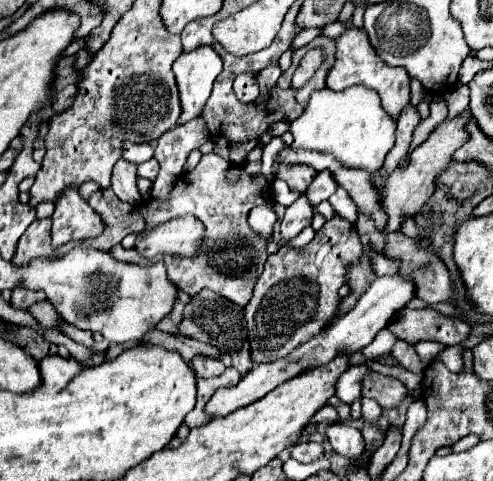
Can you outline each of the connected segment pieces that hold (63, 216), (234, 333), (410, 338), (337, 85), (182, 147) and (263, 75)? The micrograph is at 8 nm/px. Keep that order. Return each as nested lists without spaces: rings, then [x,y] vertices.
[[[78,186],[66,188],[52,214],[52,244],[62,246],[70,240],[94,238],[104,230],[102,218],[80,196]]]
[[[202,290],[198,296],[194,296],[190,300],[190,304],[186,304],[184,320],[182,320],[182,334],[196,338],[200,342],[212,344],[212,346],[224,350],[226,354],[230,354],[234,368],[242,376],[254,368],[254,362],[250,358],[250,344],[248,344],[248,332],[246,332],[242,308],[238,308],[238,304],[230,304],[230,302],[222,300],[218,294],[214,294],[210,290]]]
[[[404,308],[394,314],[388,328],[396,338],[406,340],[408,344],[434,340],[444,346],[452,346],[464,342],[470,336],[470,326],[466,322],[446,318],[432,308],[424,310]]]
[[[348,24],[348,28],[338,38],[334,38],[334,42],[336,42],[336,54],[334,54],[336,60],[334,60],[334,66],[330,68],[330,72],[326,76],[326,86],[330,90],[336,90],[336,92],[344,90],[348,86],[354,86],[354,84],[368,86],[380,94],[382,108],[396,120],[400,110],[410,104],[410,76],[408,76],[408,72],[404,68],[388,66],[374,52],[366,30],[354,28],[352,24]]]
[[[202,116],[186,124],[178,124],[176,128],[160,136],[154,150],[154,158],[160,162],[160,174],[152,184],[154,198],[164,200],[170,194],[176,180],[184,172],[182,166],[186,162],[186,156],[208,140],[210,134],[206,132],[206,122],[202,120]]]
[[[272,62],[270,66],[266,66],[266,68],[258,74],[260,94],[255,100],[255,104],[263,101],[263,96],[266,94],[266,90],[268,90],[268,88],[276,86],[276,80],[280,78],[280,74],[282,74],[282,68],[280,68],[280,64],[278,64],[278,62]]]

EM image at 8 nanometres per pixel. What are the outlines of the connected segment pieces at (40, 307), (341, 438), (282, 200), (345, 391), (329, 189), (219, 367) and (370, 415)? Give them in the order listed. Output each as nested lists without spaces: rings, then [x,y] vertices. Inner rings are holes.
[[[48,302],[34,304],[28,311],[32,312],[32,316],[38,320],[38,324],[40,324],[44,330],[60,330],[56,312],[54,312],[54,308],[52,308]]]
[[[346,422],[330,424],[326,428],[326,436],[332,450],[350,460],[358,460],[358,456],[362,456],[364,452],[364,440],[362,440],[360,430],[354,426],[348,426]]]
[[[275,178],[272,182],[272,198],[275,203],[279,203],[285,207],[290,206],[301,193],[290,190],[288,184],[284,180]]]
[[[364,364],[360,366],[354,366],[354,368],[348,368],[336,382],[336,396],[346,402],[346,404],[352,404],[356,398],[360,398],[362,394],[362,376],[370,372]]]
[[[320,172],[314,178],[314,182],[308,186],[306,198],[308,198],[310,206],[316,208],[320,202],[328,200],[334,192],[336,192],[336,184],[334,184],[334,180],[330,180],[330,174],[328,172]]]
[[[196,356],[192,360],[194,364],[194,370],[200,378],[212,378],[212,376],[220,376],[226,366],[220,362],[220,360],[214,360],[214,358],[204,358],[204,356]]]
[[[362,398],[362,420],[364,422],[376,422],[382,414],[382,408],[372,398]]]

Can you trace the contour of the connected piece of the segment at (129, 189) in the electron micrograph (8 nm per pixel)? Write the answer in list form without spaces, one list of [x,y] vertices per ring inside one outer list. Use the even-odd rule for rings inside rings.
[[[120,158],[114,164],[114,170],[112,170],[112,186],[110,186],[114,190],[114,194],[122,202],[128,202],[132,206],[138,206],[142,202],[142,196],[140,196],[140,192],[136,188],[136,178],[138,178],[136,168],[138,168],[136,164],[130,164],[130,162],[126,162],[126,160]]]

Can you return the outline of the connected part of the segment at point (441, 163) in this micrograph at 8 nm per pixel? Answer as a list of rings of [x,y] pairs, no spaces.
[[[462,112],[460,116],[456,116],[454,120],[444,120],[432,134],[430,138],[420,144],[412,156],[410,162],[404,170],[394,170],[390,176],[386,176],[386,182],[380,180],[380,172],[372,174],[374,184],[378,184],[380,192],[382,192],[382,204],[386,204],[386,212],[390,212],[390,228],[386,228],[386,232],[394,232],[394,228],[400,230],[400,222],[402,216],[414,216],[414,212],[418,212],[418,208],[422,208],[422,204],[426,204],[426,200],[430,198],[430,192],[434,190],[434,180],[438,178],[438,172],[442,172],[442,168],[446,168],[446,164],[450,162],[450,154],[454,154],[454,150],[458,150],[458,146],[462,146],[466,142],[466,130],[462,128],[462,124],[466,124],[466,120],[470,120],[470,112]]]

